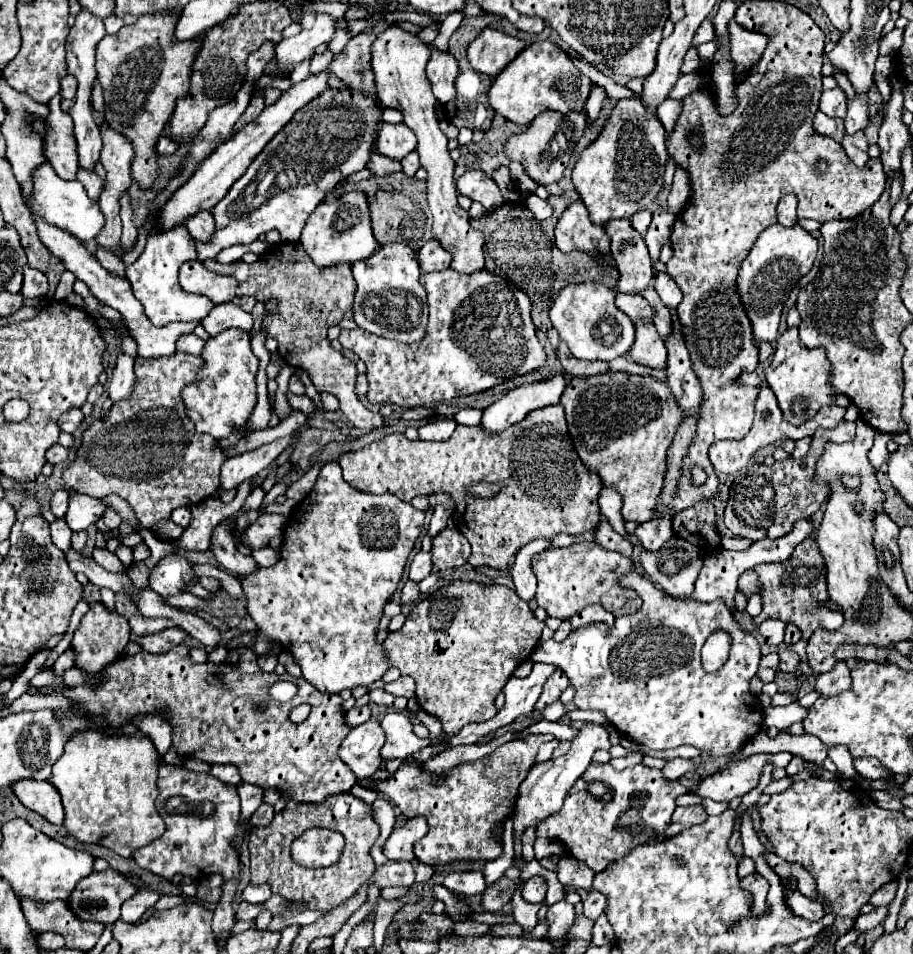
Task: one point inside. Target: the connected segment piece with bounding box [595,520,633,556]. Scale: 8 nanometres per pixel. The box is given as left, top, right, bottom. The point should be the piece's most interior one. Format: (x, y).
(606, 535)

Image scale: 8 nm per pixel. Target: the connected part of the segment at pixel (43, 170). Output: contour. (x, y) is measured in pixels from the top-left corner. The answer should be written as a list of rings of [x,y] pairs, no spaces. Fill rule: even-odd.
[[[45,162],[41,168],[35,170],[33,182],[35,182],[35,190],[29,196],[27,204],[35,216],[41,216],[49,224],[55,224],[55,226],[71,232],[73,236],[77,236],[83,242],[97,238],[97,234],[105,226],[105,216],[103,216],[99,204],[87,196],[81,182],[61,180],[59,176],[55,176],[55,170],[51,168],[49,162]]]

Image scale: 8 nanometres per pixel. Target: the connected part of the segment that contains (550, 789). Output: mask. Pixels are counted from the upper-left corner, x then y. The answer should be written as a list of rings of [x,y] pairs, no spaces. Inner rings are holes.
[[[585,724],[583,728],[579,728],[579,734],[571,740],[571,748],[565,756],[555,758],[555,760],[547,760],[543,764],[537,764],[531,768],[531,772],[527,774],[527,778],[523,780],[521,788],[519,788],[519,796],[517,796],[517,806],[515,806],[515,834],[521,838],[525,828],[531,824],[539,824],[539,820],[543,820],[543,816],[551,816],[551,812],[557,812],[563,806],[563,800],[569,792],[569,788],[575,784],[575,780],[587,770],[591,756],[595,750],[609,750],[611,742],[609,742],[609,734],[605,730],[605,726],[599,724]]]

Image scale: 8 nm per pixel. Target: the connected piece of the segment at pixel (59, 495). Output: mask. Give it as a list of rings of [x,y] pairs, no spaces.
[[[55,490],[51,496],[51,512],[57,518],[63,518],[67,512],[67,502],[69,502],[69,492],[67,490]]]

